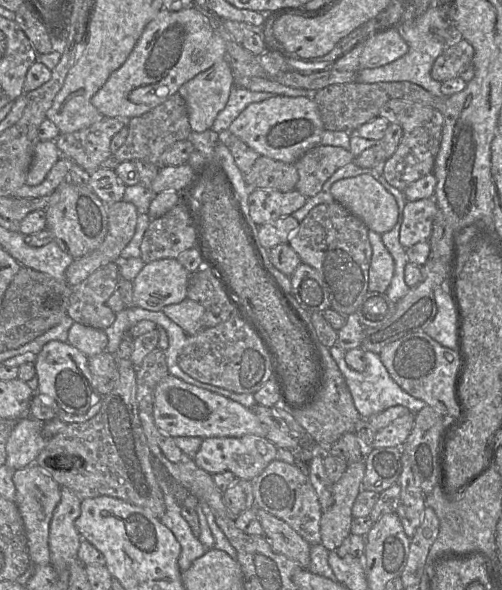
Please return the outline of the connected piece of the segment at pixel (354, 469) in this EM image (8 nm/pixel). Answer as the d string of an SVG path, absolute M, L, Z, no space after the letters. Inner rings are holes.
M365 460L349 464L342 477L333 485L333 504L322 513L320 519L321 544L328 551L335 551L349 536L352 517L353 504L362 490L362 481L365 475Z

